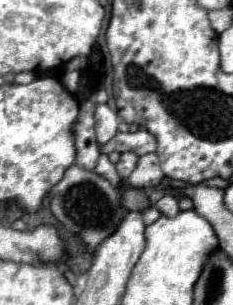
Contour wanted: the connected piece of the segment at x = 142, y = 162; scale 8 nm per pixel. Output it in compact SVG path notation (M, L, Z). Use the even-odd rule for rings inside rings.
M148 153L138 159L138 165L126 179L126 185L134 187L134 189L154 189L162 181L162 177L164 177L164 173L160 169L158 155Z

